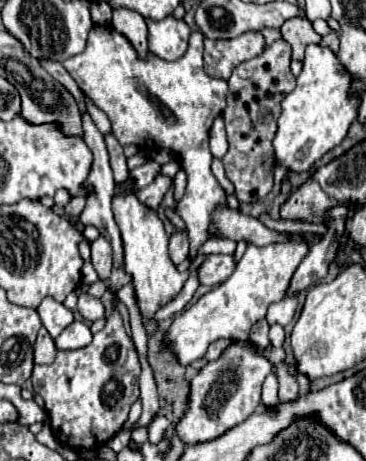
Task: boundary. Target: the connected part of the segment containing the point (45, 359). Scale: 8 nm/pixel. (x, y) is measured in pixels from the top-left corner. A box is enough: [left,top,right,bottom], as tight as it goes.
[34,328,58,364]

